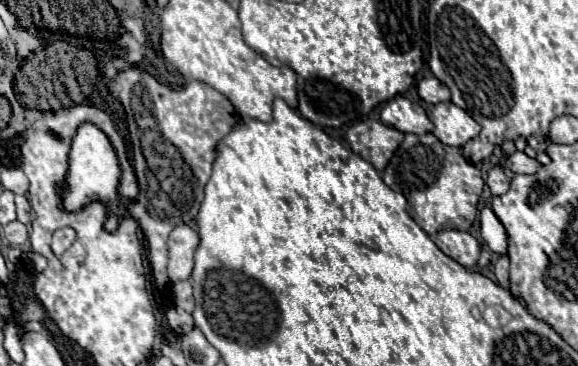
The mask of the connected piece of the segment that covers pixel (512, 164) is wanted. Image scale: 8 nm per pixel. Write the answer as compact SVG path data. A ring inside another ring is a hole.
M515 151L513 155L509 155L509 157L507 157L505 167L507 167L509 171L513 171L513 173L531 175L531 173L535 173L541 165L539 165L539 161L537 161L537 159L531 159L531 157L527 157L525 153Z

